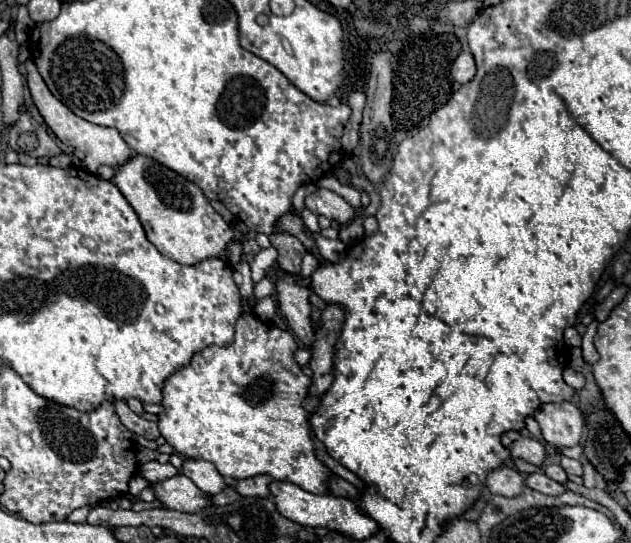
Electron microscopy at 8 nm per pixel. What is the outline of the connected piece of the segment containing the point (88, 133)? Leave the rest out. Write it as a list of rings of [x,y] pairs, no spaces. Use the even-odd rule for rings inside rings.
[[[27,60],[25,62],[25,68],[27,68],[27,86],[29,86],[29,92],[31,92],[31,98],[39,110],[39,114],[43,116],[43,120],[47,122],[47,126],[53,130],[53,134],[65,144],[65,146],[71,146],[71,148],[77,148],[81,152],[85,152],[85,164],[87,164],[87,170],[95,174],[95,170],[101,166],[101,164],[107,164],[107,166],[113,166],[117,168],[119,164],[123,164],[129,156],[131,156],[131,148],[125,144],[125,140],[121,138],[121,134],[117,134],[115,128],[105,128],[105,126],[97,126],[97,124],[91,124],[79,116],[75,116],[63,102],[59,102],[51,92],[49,88],[45,86],[43,78],[39,76],[39,70],[35,68],[35,62],[33,60]]]

